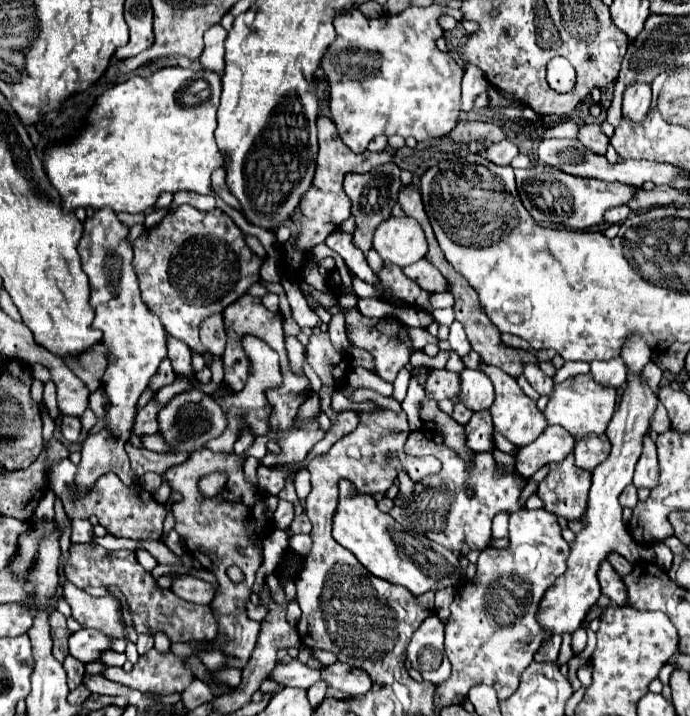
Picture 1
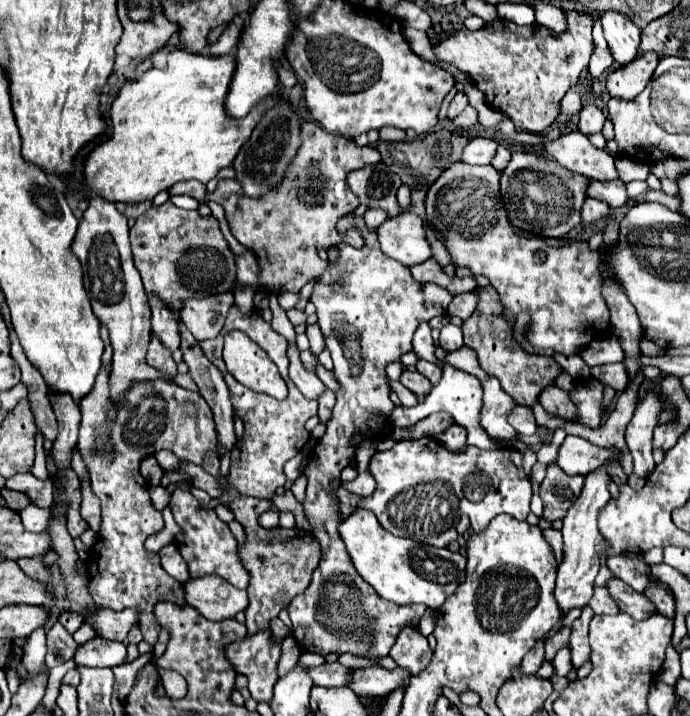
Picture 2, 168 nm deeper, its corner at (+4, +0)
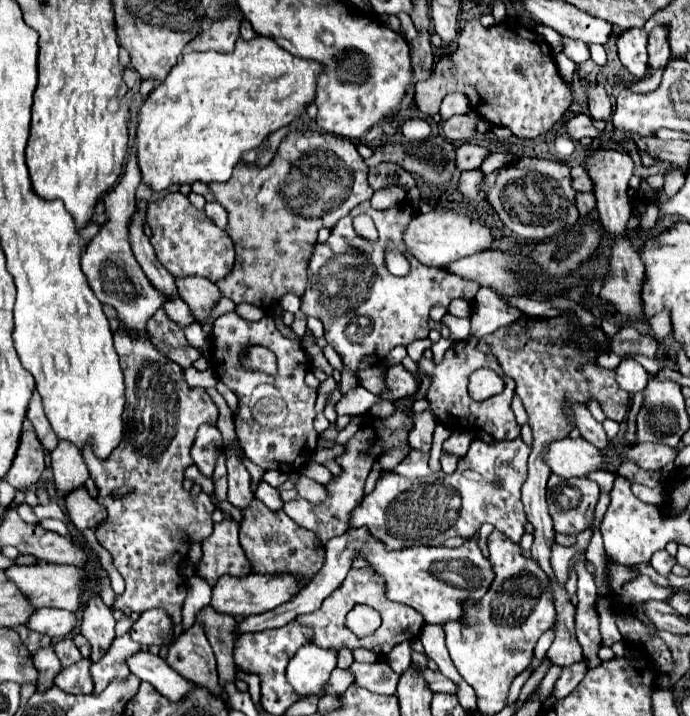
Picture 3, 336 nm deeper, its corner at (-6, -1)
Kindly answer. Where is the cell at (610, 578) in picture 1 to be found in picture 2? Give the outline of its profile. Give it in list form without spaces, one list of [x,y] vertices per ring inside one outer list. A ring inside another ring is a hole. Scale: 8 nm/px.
[[[616,577],[612,581],[608,581],[608,591],[610,591],[612,599],[616,601],[616,605],[620,607],[620,611],[628,613],[636,621],[648,619],[650,615],[656,613],[654,603],[648,601],[646,595],[636,593],[634,589],[630,589],[630,585],[626,585],[624,581],[618,581]]]

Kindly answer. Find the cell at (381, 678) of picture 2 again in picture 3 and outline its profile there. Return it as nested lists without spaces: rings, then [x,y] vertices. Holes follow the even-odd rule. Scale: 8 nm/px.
[[[430,668],[422,670],[422,678],[426,678],[426,684],[432,692],[448,692],[448,694],[456,694],[456,684],[452,680],[448,680],[446,676],[442,676],[440,672],[434,672]]]

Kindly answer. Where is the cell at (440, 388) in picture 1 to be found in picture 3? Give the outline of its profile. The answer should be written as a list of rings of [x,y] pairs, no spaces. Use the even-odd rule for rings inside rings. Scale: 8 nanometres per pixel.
[[[402,364],[390,366],[386,372],[386,384],[390,388],[388,394],[384,394],[386,400],[396,400],[396,398],[404,398],[408,394],[414,394],[418,390],[418,382],[414,378],[414,374],[410,374]]]

